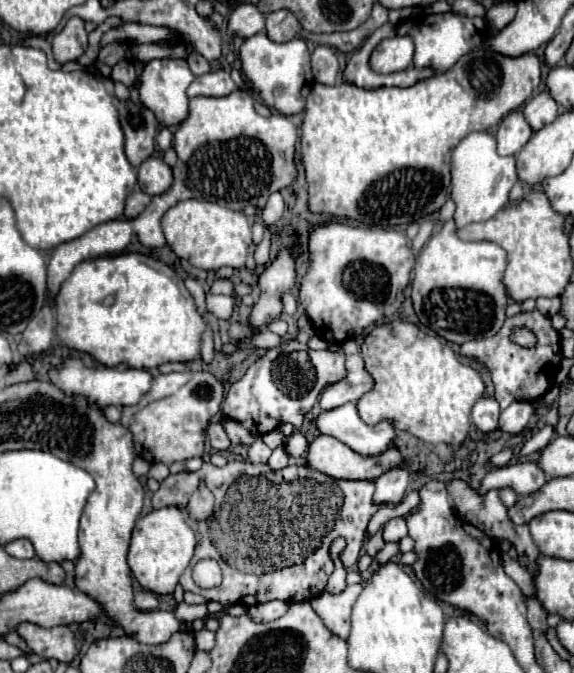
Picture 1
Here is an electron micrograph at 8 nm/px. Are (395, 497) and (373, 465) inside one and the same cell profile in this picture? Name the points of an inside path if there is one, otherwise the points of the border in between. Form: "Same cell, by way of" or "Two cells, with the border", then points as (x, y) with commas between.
Two cells, with the border (375, 480), (376, 478), (379, 478), (382, 474), (384, 474), (384, 472), (391, 470), (394, 466), (399, 466), (403, 462), (404, 458)

